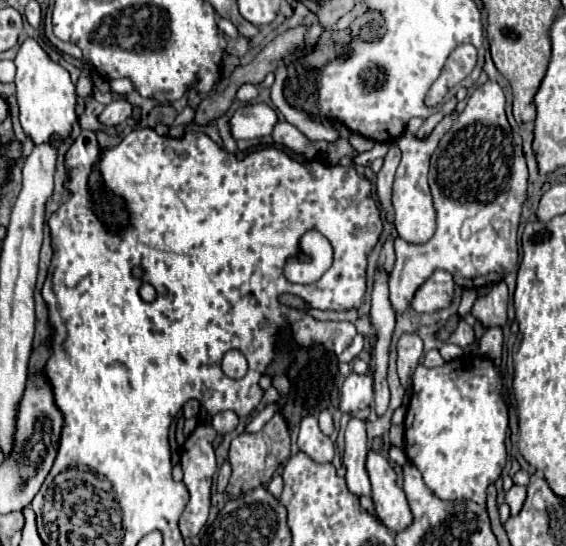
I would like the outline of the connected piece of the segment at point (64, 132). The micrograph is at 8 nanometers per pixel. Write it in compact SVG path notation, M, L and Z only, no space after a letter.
M25 39L17 57L17 101L19 101L19 119L25 135L33 141L33 145L53 143L61 145L71 135L73 123L77 119L75 105L77 105L77 93L75 85L71 83L69 73L49 59L49 55L41 49L41 45L35 39Z

